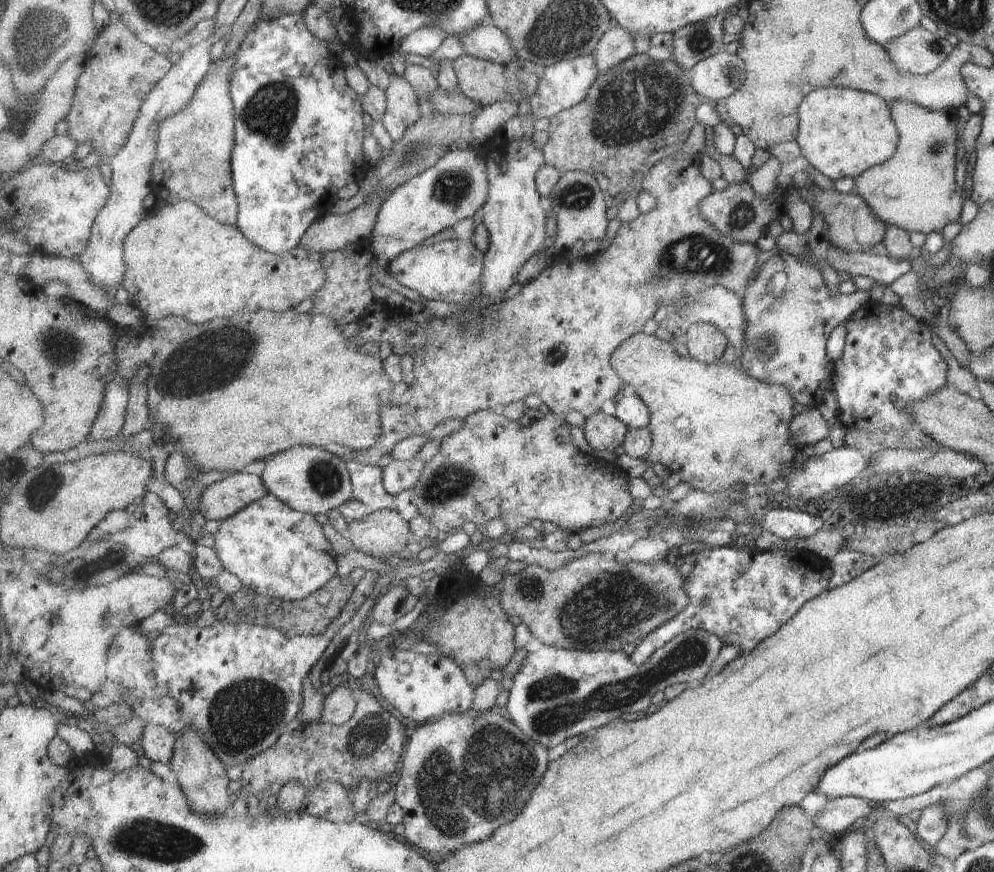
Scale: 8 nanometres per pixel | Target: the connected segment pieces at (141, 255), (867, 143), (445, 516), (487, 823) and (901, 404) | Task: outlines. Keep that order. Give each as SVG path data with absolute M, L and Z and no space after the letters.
M181 201L179 203L161 202L157 203L153 208L149 208L145 213L144 220L132 231L130 236L127 236L124 254L129 271L123 287L127 290L131 304L138 307L144 313L145 320L149 321L175 316L184 317L186 320L196 324L206 324L214 319L231 318L233 314L237 315L238 313L257 313L263 310L274 311L275 313L286 312L299 306L301 302L305 302L307 299L313 300L316 293L321 291L321 288L324 288L328 282L328 273L322 263L325 254L310 251L301 246L297 246L292 252L285 252L284 254L268 252L267 249L260 248L259 245L255 245L248 237L245 237L245 234L238 228L237 224L231 226L217 222L215 217L211 217L203 209L200 209L199 205L190 201Z
M844 86L822 87L809 92L799 102L796 114L798 130L795 142L800 154L828 180L837 181L842 177L854 180L865 170L886 162L895 153L898 133L892 122L888 104L879 96Z
M498 410L475 412L463 420L461 430L442 440L441 453L426 464L420 484L414 489L417 509L432 521L441 537L460 531L467 522L484 530L494 518L504 520L511 538L526 537L531 520L550 522L574 533L611 525L627 514L634 504L629 492L629 477L615 464L603 465L596 457L575 448L570 428L563 416L553 412L528 427L507 420Z
M492 710L489 712L472 713L472 712L453 712L443 714L439 719L419 725L412 734L410 734L409 744L406 745L405 759L401 768L401 776L398 784L395 786L394 800L403 808L404 822L401 826L400 832L403 839L407 843L415 846L423 846L429 852L443 852L443 848L453 850L465 844L473 844L479 840L487 840L495 828L511 822L521 808L529 802L529 798L536 791L537 786L544 779L544 775L548 772L548 765L550 764L547 758L547 749L535 740L531 740L525 732L518 728L508 716L500 710Z
M866 300L852 315L845 322L847 334L843 354L833 366L831 385L837 401L837 420L843 425L863 430L864 434L908 429L913 424L908 405L946 385L944 359L930 342L933 330L927 323L907 314L900 305L887 307Z

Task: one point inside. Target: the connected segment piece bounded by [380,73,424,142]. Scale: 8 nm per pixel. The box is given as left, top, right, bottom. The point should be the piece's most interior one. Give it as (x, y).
(404, 111)

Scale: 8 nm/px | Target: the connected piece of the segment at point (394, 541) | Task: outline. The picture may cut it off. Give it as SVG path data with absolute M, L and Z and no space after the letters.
M390 509L372 512L364 520L349 522L348 526L353 548L378 559L386 559L398 554L405 548L407 549L411 542L409 540L412 535L410 522L403 520L397 510Z

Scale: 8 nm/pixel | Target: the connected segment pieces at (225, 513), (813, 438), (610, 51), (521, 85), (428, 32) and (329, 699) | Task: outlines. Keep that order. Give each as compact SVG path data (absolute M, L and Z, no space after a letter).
M245 470L229 473L226 479L206 488L199 502L199 510L208 520L225 521L262 500L269 492L265 482L255 473Z
M816 407L807 408L789 422L790 439L798 448L811 447L829 437L829 426Z
M617 26L609 30L596 46L594 60L598 67L599 75L605 75L615 66L635 55L634 39L627 30Z
M463 55L454 61L455 75L460 90L470 100L479 102L482 107L499 103L500 101L515 101L533 97L538 90L541 76L537 74L537 66L533 62L517 58L511 65L499 65L484 59Z
M423 26L419 31L405 36L395 52L398 55L412 54L432 60L432 54L447 34L438 26Z
M337 687L324 700L322 723L345 725L355 714L356 698L349 688Z

